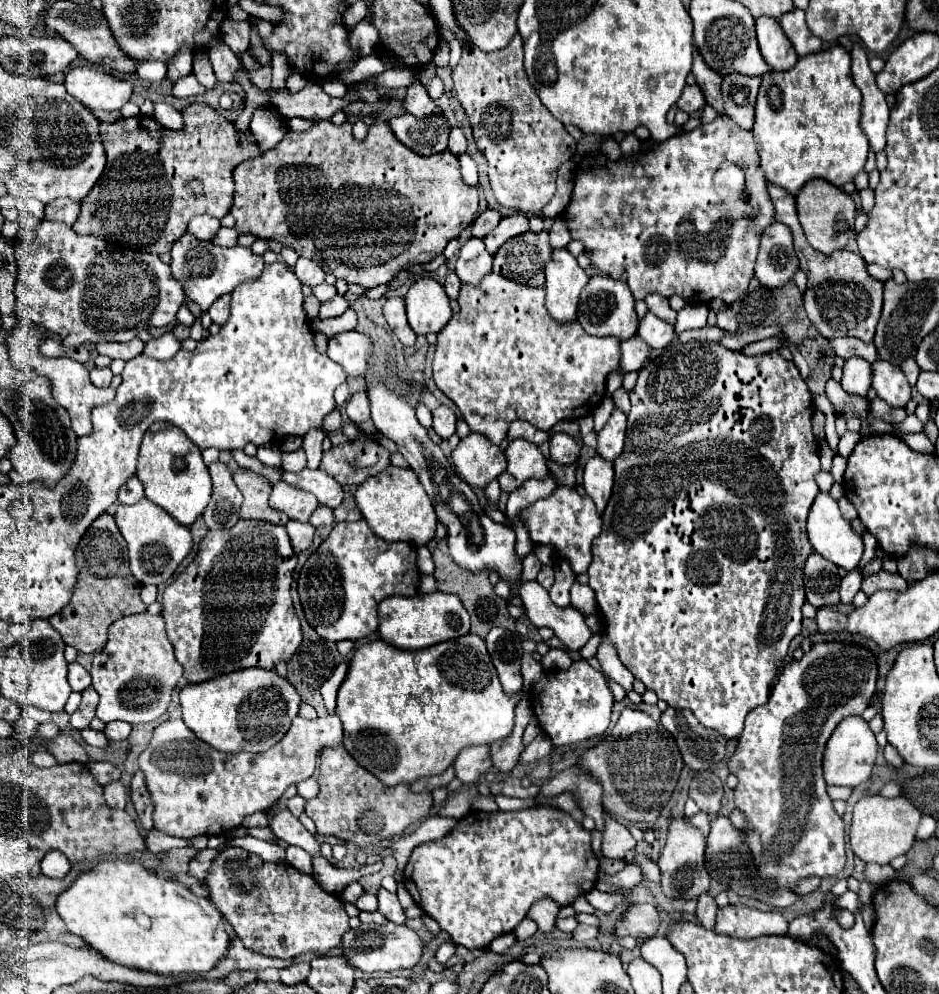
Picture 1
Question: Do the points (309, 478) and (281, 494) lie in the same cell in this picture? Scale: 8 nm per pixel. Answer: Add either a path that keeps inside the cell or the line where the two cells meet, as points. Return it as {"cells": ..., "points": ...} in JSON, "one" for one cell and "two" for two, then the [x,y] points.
{"cells":"two","points":[[281,480],[289,483],[292,487],[297,487],[302,491],[315,495],[320,505]]}

